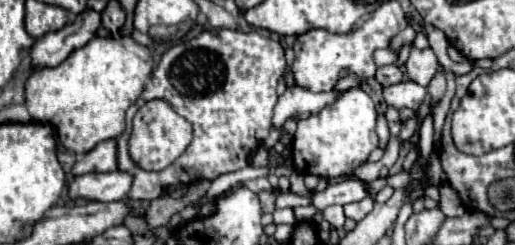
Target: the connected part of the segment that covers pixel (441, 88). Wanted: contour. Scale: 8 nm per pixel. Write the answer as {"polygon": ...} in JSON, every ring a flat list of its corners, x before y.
{"polygon":[[440,70,436,76,434,76,434,80,430,82,430,86,428,86,428,94,430,94,430,98,432,98,432,106,436,106,438,102,440,102,440,98,444,96,444,92,446,92,446,78,444,78,444,70]]}

